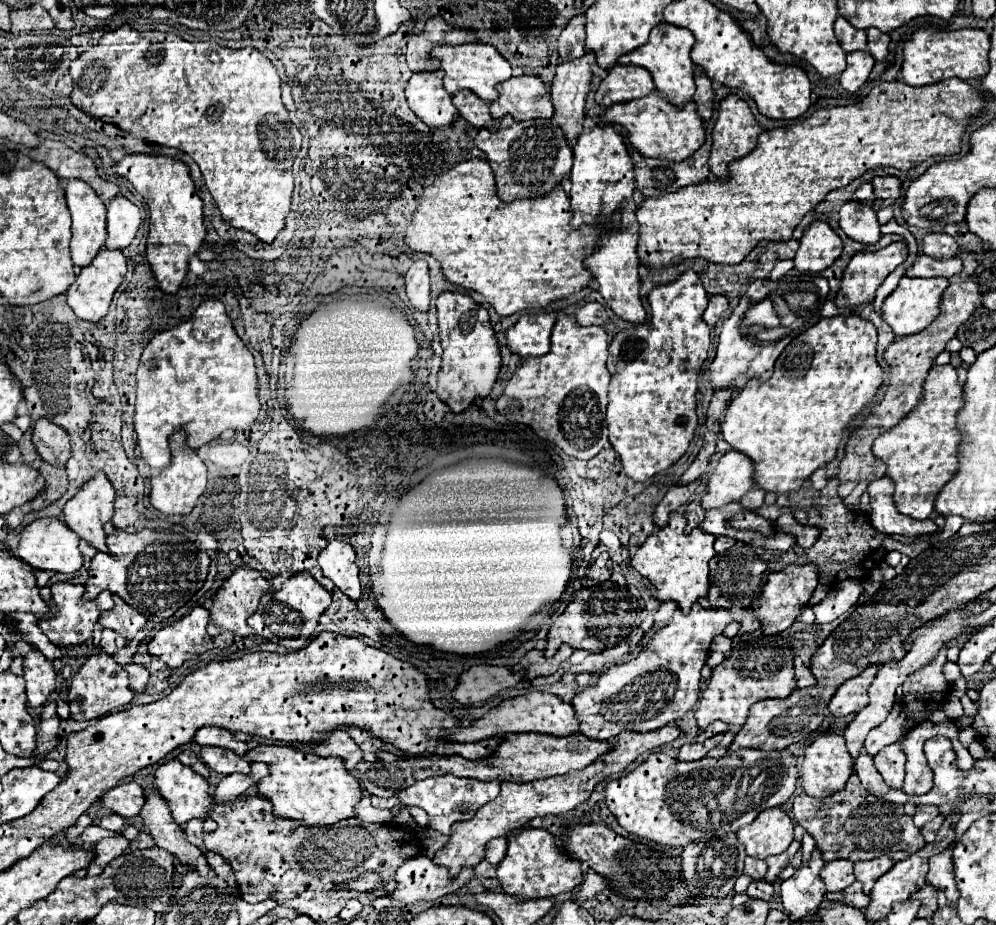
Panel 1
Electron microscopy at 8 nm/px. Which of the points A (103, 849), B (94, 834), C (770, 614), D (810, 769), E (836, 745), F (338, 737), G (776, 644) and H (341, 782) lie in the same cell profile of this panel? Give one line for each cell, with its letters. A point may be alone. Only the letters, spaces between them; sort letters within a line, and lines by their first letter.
A
B
C
D E
F
G
H

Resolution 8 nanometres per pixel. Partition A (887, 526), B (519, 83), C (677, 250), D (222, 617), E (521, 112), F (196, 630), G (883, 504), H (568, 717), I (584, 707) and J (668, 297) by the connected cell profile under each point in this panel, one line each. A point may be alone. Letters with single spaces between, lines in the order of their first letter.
A G
B E
C
D
F
H
I
J

